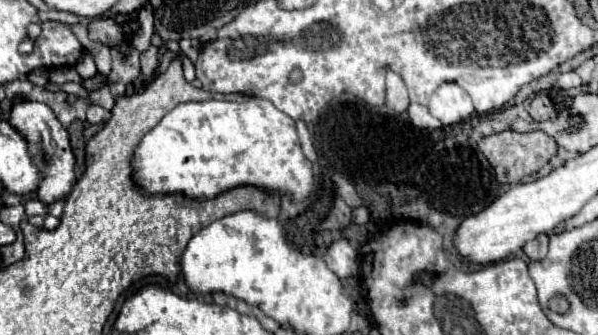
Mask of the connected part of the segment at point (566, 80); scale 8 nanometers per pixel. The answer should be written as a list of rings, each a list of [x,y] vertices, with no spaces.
[[[570,70],[570,72],[564,72],[564,74],[560,74],[560,78],[558,78],[558,88],[562,88],[562,90],[570,90],[570,88],[576,88],[576,86],[580,86],[582,84],[582,80],[580,80],[580,76],[574,72],[574,70]]]

